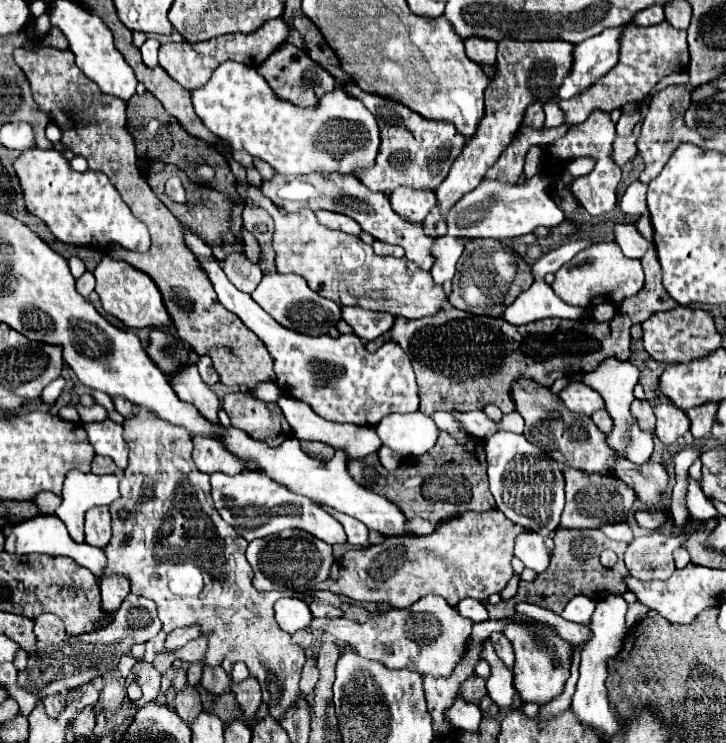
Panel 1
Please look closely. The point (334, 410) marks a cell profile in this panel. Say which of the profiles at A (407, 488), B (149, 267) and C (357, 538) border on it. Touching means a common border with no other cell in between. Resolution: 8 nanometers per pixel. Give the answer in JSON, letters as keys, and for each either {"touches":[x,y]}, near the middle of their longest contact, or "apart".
{"A":"apart","B":{"touches":[238,317]},"C":"apart"}

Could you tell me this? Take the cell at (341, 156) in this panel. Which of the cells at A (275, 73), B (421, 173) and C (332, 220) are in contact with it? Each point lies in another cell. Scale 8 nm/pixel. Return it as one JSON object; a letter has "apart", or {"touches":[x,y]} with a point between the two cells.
{"A":{"touches":[288,100]},"B":{"touches":[373,118]},"C":"apart"}

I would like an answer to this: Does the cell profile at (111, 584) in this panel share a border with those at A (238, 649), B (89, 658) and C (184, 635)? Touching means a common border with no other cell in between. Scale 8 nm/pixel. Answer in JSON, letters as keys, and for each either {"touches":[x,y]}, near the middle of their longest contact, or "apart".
{"A":{"touches":[121,574]},"B":{"touches":[121,603]},"C":"apart"}

